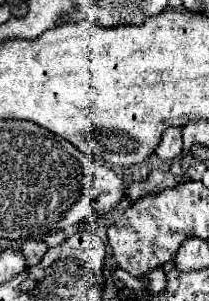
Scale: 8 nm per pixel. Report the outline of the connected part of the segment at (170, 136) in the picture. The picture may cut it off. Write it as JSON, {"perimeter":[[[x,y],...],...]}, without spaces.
{"perimeter":[[[167,128],[167,132],[163,134],[163,138],[155,150],[155,154],[163,160],[181,156],[181,128]]]}

